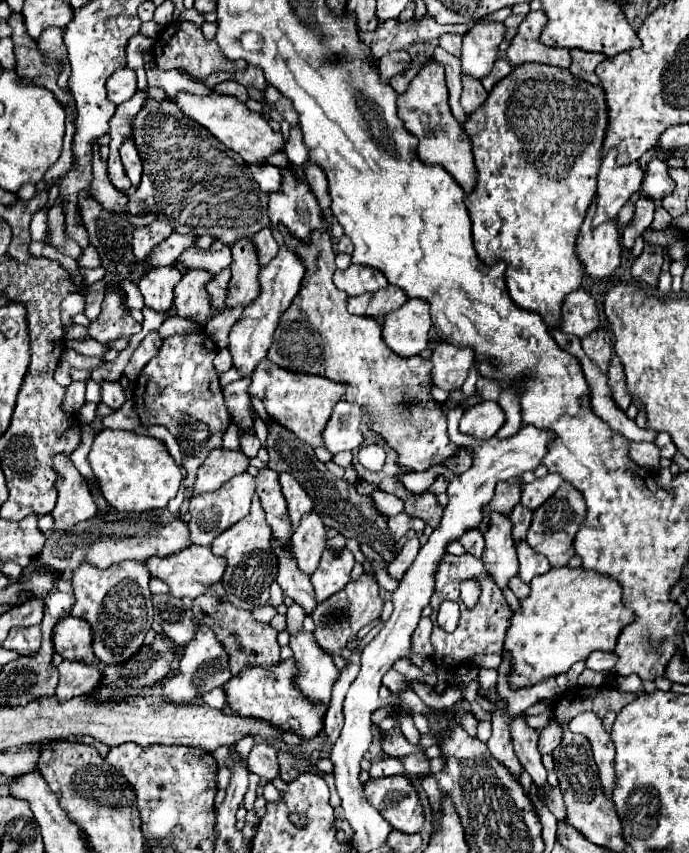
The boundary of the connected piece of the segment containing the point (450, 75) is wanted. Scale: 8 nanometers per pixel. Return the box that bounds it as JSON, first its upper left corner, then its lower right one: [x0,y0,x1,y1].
[434,47,466,123]

